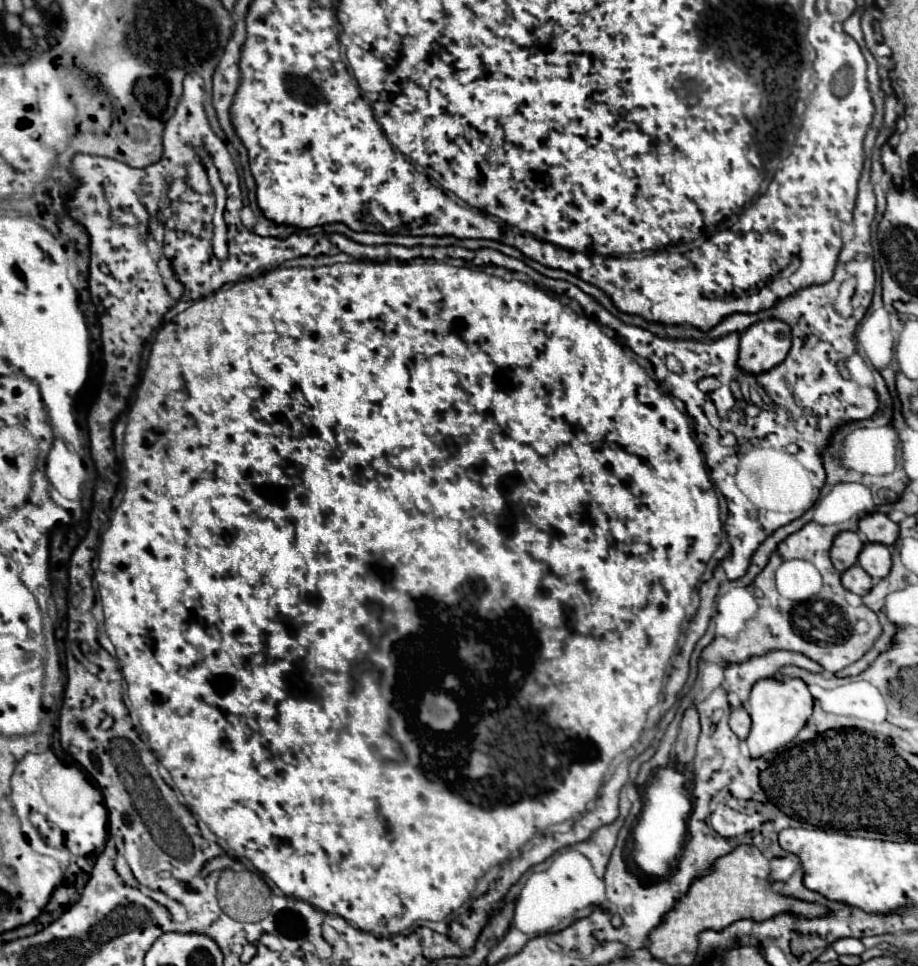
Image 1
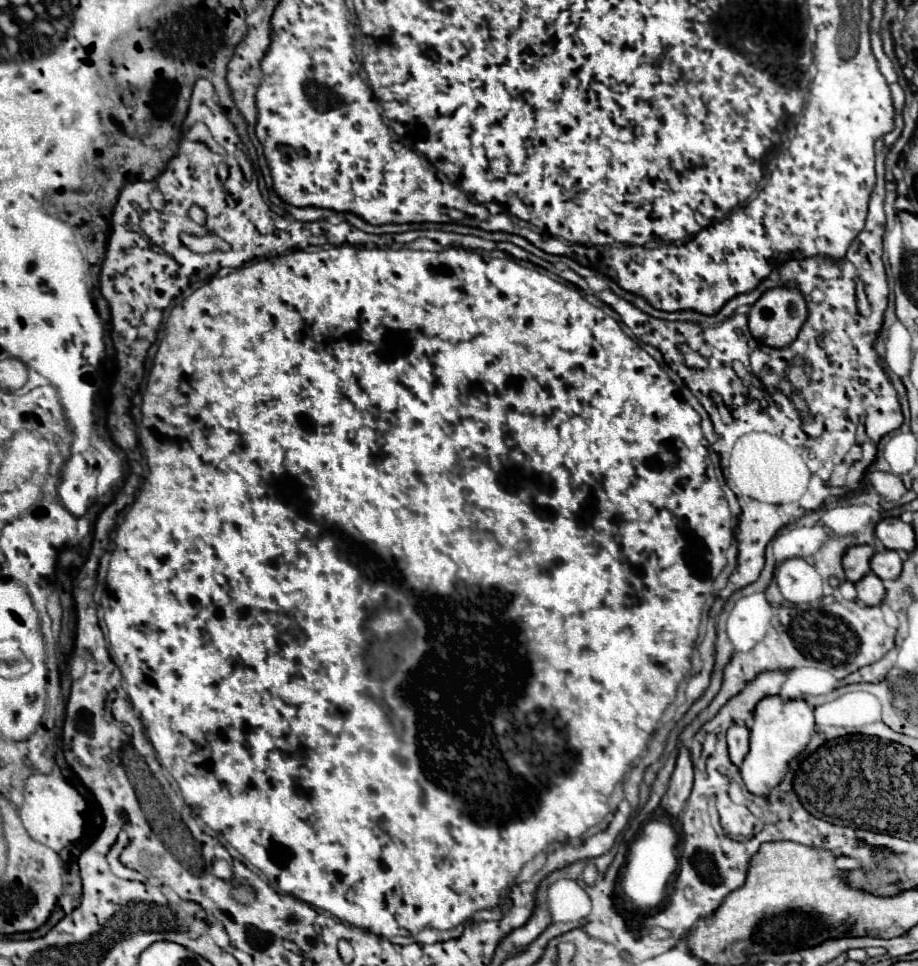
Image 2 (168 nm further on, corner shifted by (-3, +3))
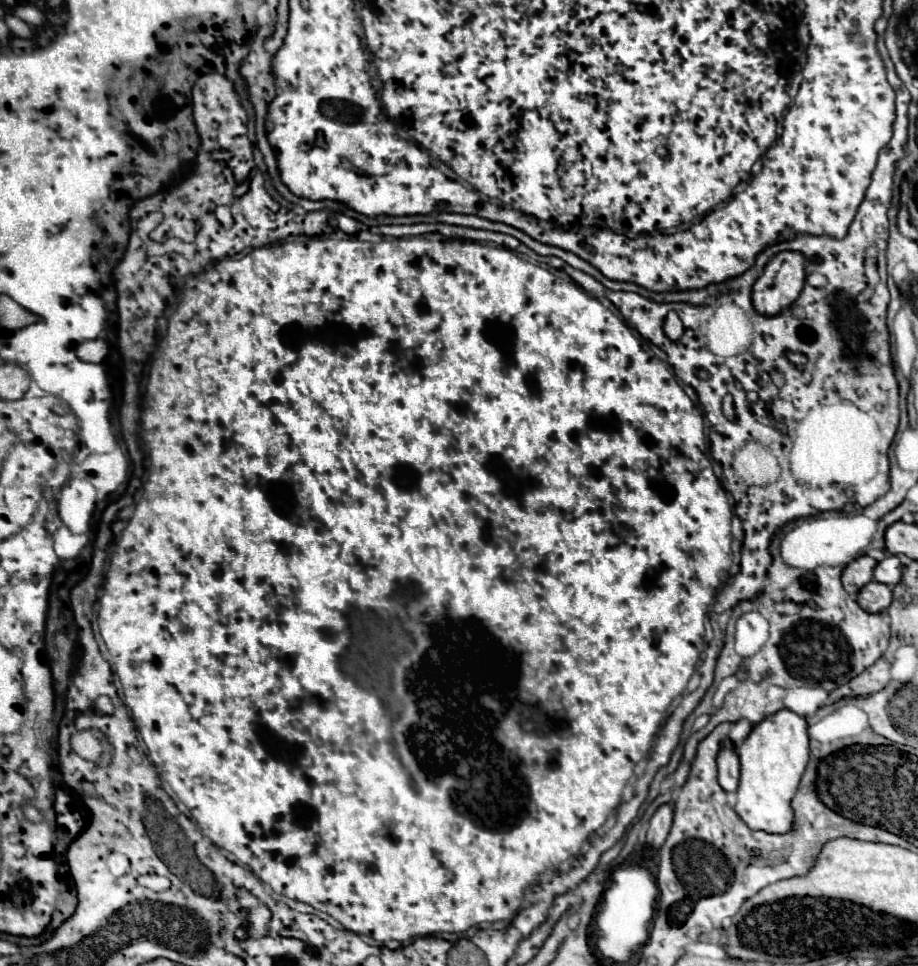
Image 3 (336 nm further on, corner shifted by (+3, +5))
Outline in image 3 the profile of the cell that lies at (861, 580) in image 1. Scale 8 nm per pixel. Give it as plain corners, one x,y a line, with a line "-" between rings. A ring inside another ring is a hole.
872,580
872,582
868,582
866,586
860,588
860,592
856,596
856,602
862,606
862,610
876,614
876,612
882,612
890,606
892,592
886,584

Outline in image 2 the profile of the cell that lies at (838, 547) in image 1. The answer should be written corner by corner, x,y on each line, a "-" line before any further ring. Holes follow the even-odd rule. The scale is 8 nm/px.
852,546
852,548
848,548
848,552
842,560
846,578
854,584
860,582
870,572
870,558
872,556
874,556
872,546

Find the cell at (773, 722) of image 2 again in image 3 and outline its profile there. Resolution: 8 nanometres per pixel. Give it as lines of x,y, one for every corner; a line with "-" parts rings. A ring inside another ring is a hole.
778,710
758,722
738,746
740,784
736,790
736,812
752,830
788,832
792,826
790,800
808,764
808,724
792,710

